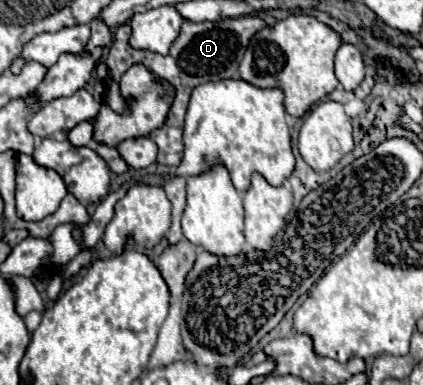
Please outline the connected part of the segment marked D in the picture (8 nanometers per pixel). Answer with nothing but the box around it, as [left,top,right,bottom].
[104,16,266,168]

